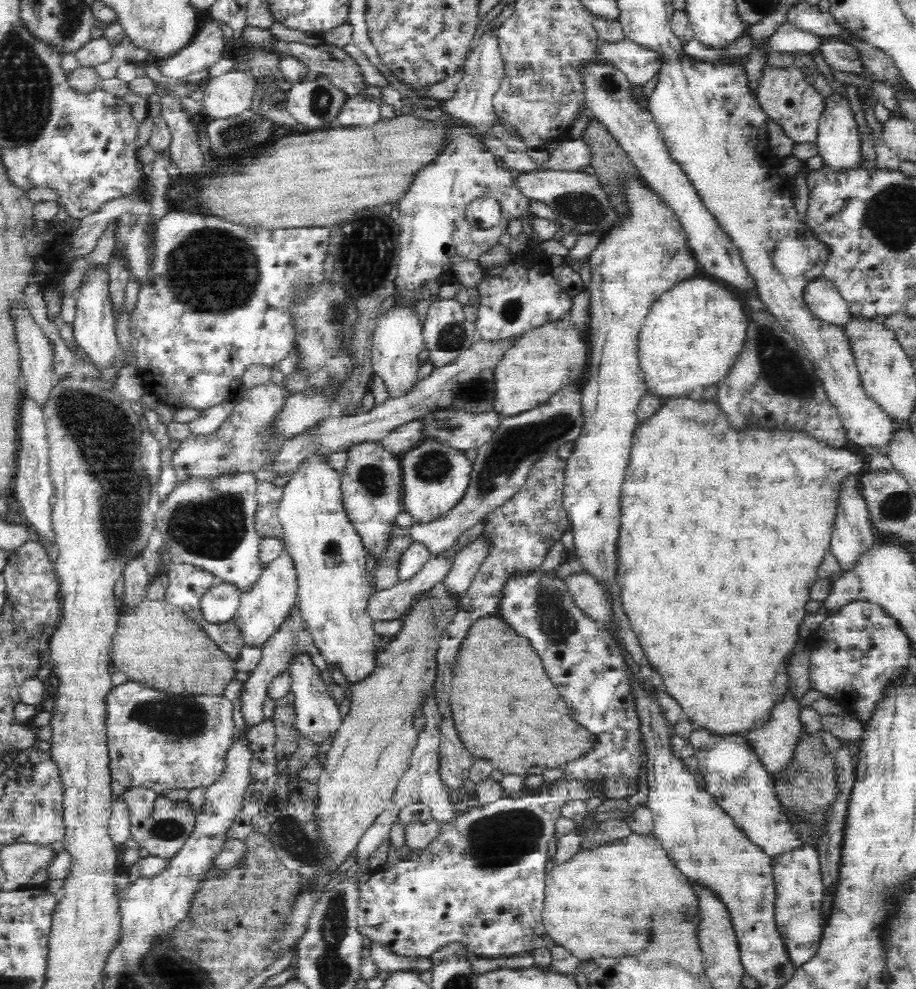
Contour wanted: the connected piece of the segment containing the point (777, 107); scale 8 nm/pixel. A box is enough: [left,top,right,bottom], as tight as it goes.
[756,65,824,143]

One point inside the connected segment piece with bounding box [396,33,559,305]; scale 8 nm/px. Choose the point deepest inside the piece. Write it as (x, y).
(433, 224)

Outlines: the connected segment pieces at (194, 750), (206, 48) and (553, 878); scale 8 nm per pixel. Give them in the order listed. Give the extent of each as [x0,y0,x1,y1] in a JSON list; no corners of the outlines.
[[107,679,234,796],[156,20,224,83],[541,833,698,959]]

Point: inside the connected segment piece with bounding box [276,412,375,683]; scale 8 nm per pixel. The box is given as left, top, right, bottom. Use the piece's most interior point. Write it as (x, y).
(329, 556)

